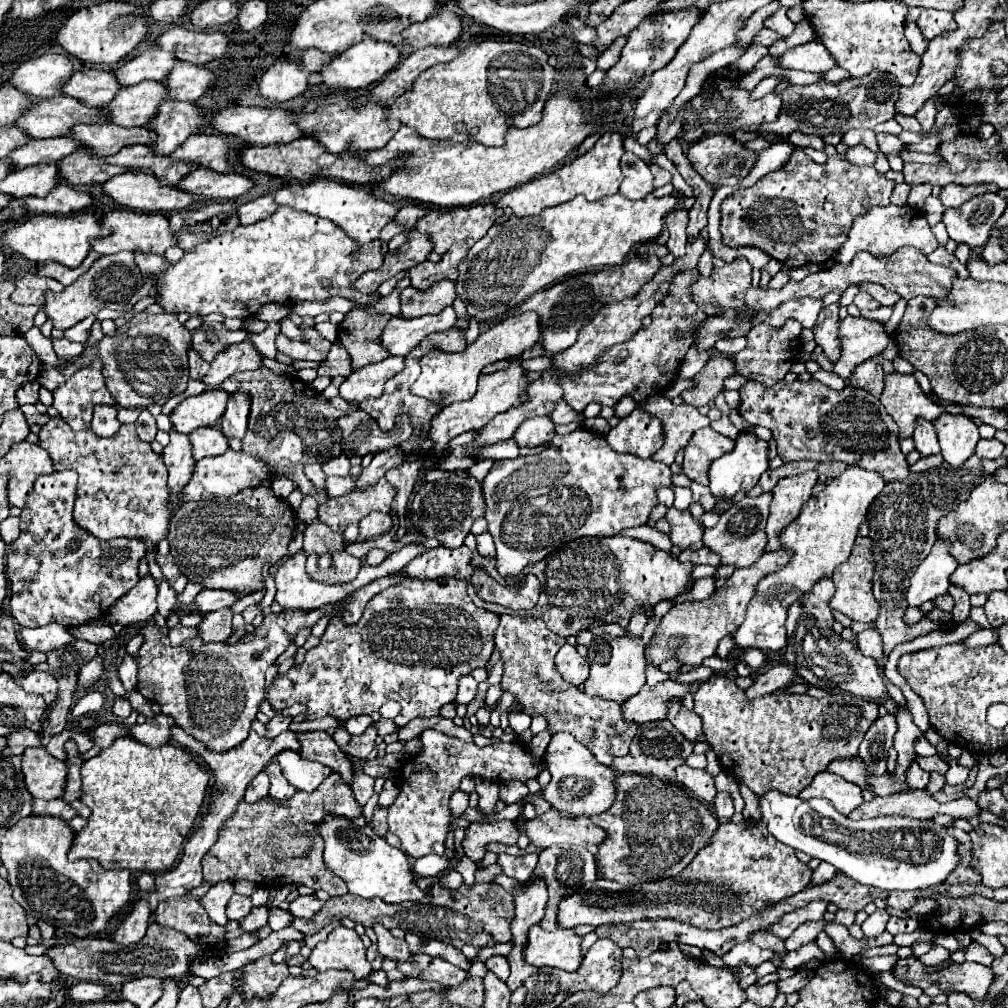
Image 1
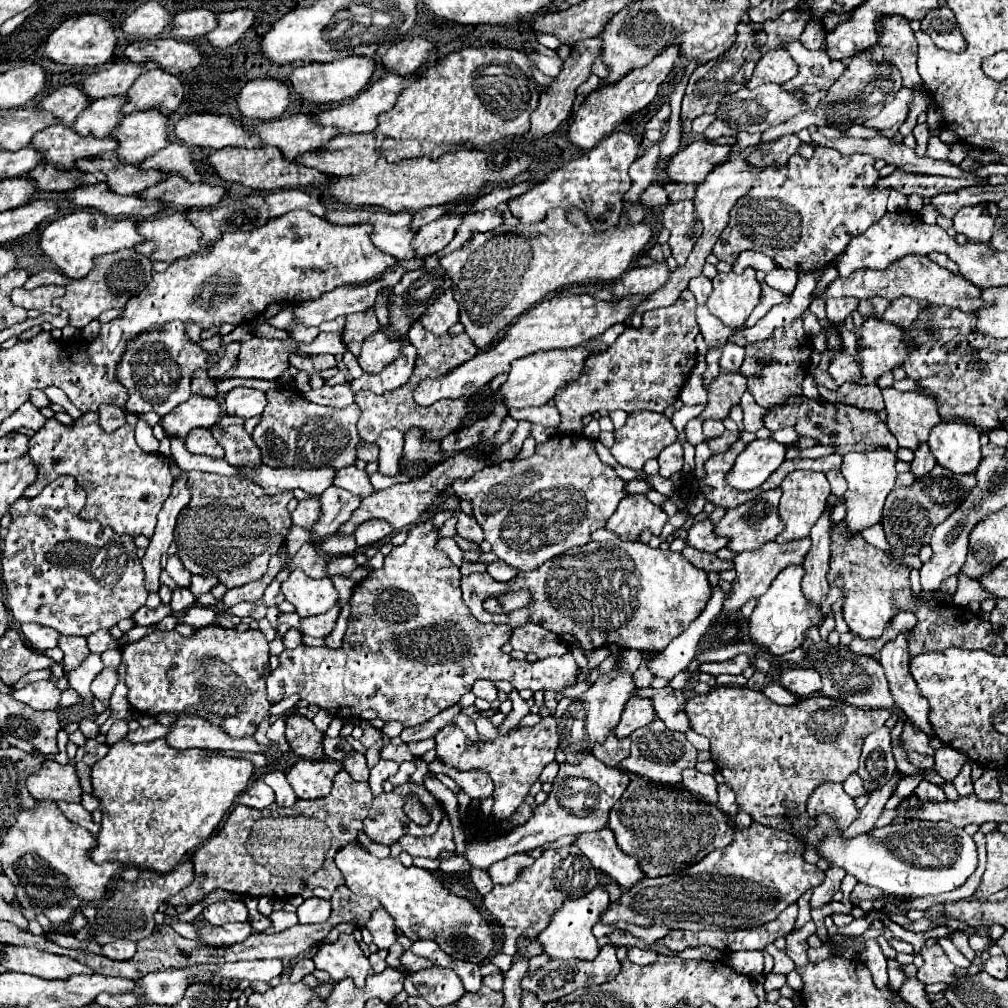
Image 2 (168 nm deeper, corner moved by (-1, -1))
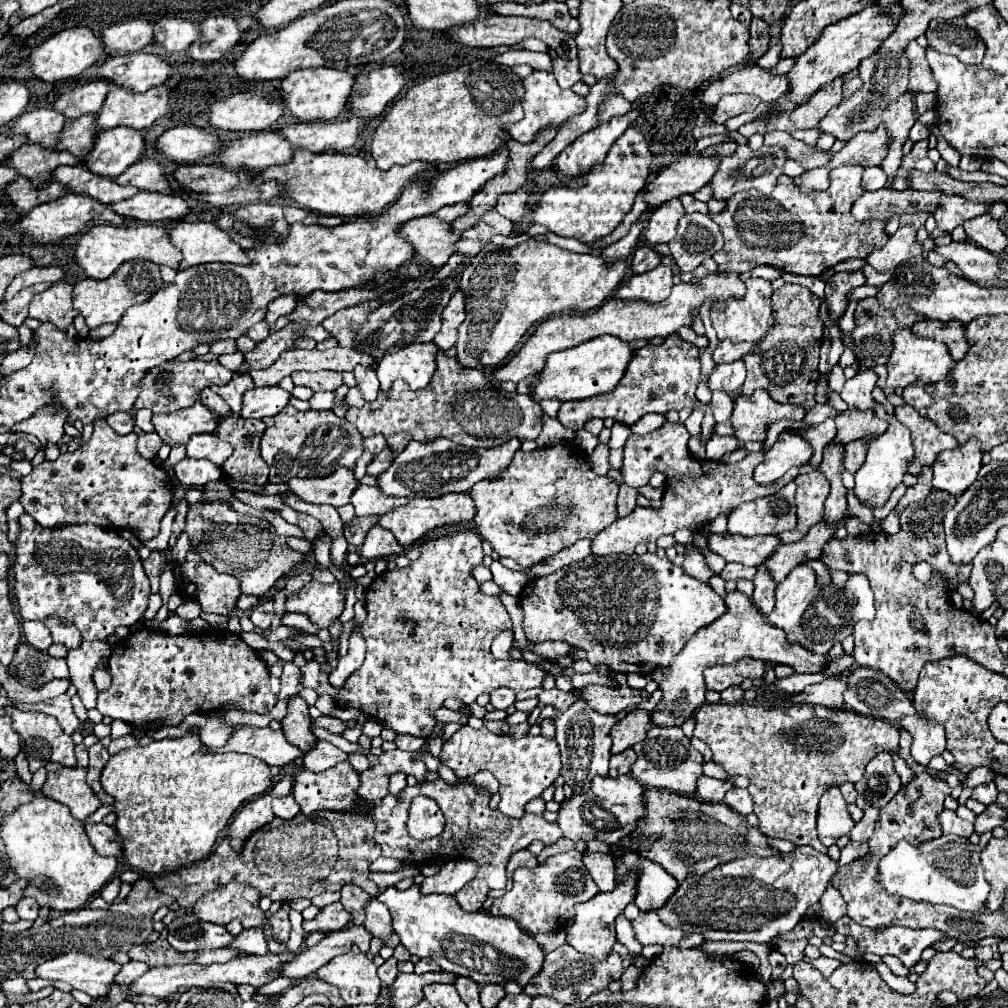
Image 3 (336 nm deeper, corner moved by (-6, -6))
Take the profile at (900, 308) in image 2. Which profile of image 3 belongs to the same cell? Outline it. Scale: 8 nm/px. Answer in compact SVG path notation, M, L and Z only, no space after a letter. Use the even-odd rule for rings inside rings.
M926 320L918 326L912 326L914 334L922 334L924 338L938 338L950 346L950 354L954 354L954 360L962 360L970 348L966 340L966 326L962 322L934 322Z

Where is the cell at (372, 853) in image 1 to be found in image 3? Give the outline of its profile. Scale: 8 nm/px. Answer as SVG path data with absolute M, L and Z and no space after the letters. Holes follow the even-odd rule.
M394 886L388 888L386 892L378 894L378 900L388 906L392 914L392 928L400 936L404 948L418 958L432 958L440 964L442 970L446 972L456 972L460 976L468 976L480 986L484 984L506 984L506 982L520 982L522 988L532 982L532 978L542 970L544 964L544 952L542 946L526 932L518 928L518 924L512 918L498 918L490 916L488 912L464 912L460 906L456 906L454 896L446 894L428 894L422 896L418 894L418 886L412 886L404 892L396 890Z

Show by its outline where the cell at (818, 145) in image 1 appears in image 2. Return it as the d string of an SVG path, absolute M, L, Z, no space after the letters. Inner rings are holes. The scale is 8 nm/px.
M785 135L773 143L765 143L749 155L749 161L757 167L765 165L785 165L785 161L797 153L801 139L797 135Z

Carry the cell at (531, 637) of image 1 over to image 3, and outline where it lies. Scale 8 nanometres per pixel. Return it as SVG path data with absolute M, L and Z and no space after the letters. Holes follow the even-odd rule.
M632 748L624 750L622 754L616 754L610 758L610 778L616 778L620 774L630 774L632 766L636 762L636 754Z

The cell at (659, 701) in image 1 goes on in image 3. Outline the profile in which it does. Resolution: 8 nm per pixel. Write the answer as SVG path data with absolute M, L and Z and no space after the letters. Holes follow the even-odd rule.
M646 710L628 712L626 718L620 720L618 726L614 726L610 730L612 754L620 754L626 748L632 748L636 742L642 742L648 726L650 726L650 712L646 712Z

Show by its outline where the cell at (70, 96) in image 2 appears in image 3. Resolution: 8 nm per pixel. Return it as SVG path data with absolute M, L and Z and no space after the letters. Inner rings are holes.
M40 108L40 110L24 112L10 128L10 134L22 134L32 144L52 148L54 142L58 142L58 132L62 130L64 122L66 120L56 110Z

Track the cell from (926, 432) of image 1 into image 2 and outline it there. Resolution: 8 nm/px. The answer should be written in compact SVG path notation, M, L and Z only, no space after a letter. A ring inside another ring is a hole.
M921 443L915 451L915 459L911 463L911 471L915 473L915 477L921 477L921 475L927 475L933 467L935 467L935 457L931 455L929 451L929 445L927 443Z

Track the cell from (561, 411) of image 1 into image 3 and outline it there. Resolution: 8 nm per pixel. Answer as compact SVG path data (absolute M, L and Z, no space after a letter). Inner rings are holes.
M438 352L438 368L426 388L414 392L403 385L402 379L397 379L388 394L380 390L374 402L364 404L362 408L348 408L346 420L362 436L386 436L386 442L394 454L400 454L410 440L430 442L436 438L448 438L462 446L468 446L470 442L468 448L478 448L478 440L486 438L518 438L520 442L536 440L542 430L542 408L526 394L500 390L486 378L483 368L478 366L474 370L462 370L456 358L448 358L444 352Z

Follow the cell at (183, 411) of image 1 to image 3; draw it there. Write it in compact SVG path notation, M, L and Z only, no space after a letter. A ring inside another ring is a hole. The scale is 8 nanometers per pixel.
M200 402L186 410L170 412L170 414L154 414L152 416L152 426L160 434L160 438L168 446L176 444L186 444L192 434L214 434L218 426L218 418L206 410Z

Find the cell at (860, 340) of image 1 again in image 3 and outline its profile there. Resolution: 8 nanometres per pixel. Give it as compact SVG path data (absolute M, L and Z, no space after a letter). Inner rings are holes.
M910 328L898 330L898 334L894 334L894 350L892 350L892 356L888 362L886 386L888 388L906 388L914 382L936 384L936 382L948 378L952 374L954 366L956 366L956 360L950 356L948 346L944 342L934 340L934 338L916 336Z

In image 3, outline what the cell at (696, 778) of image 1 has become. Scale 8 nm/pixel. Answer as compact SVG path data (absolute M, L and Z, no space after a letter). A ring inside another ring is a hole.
M702 776L698 780L698 790L696 790L696 796L700 800L706 800L706 802L722 802L724 794L734 788L732 782L724 782L724 780L716 780L716 778L708 778L708 776Z

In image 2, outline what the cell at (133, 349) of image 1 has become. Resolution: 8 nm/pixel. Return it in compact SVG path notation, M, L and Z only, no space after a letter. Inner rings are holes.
M183 321L165 323L163 329L149 329L139 333L133 341L127 343L121 361L117 363L117 381L129 391L125 409L129 413L141 415L155 411L157 415L167 415L173 407L191 397L189 381L197 367L209 369L219 361L217 353L201 349L199 343L193 343L185 333Z

